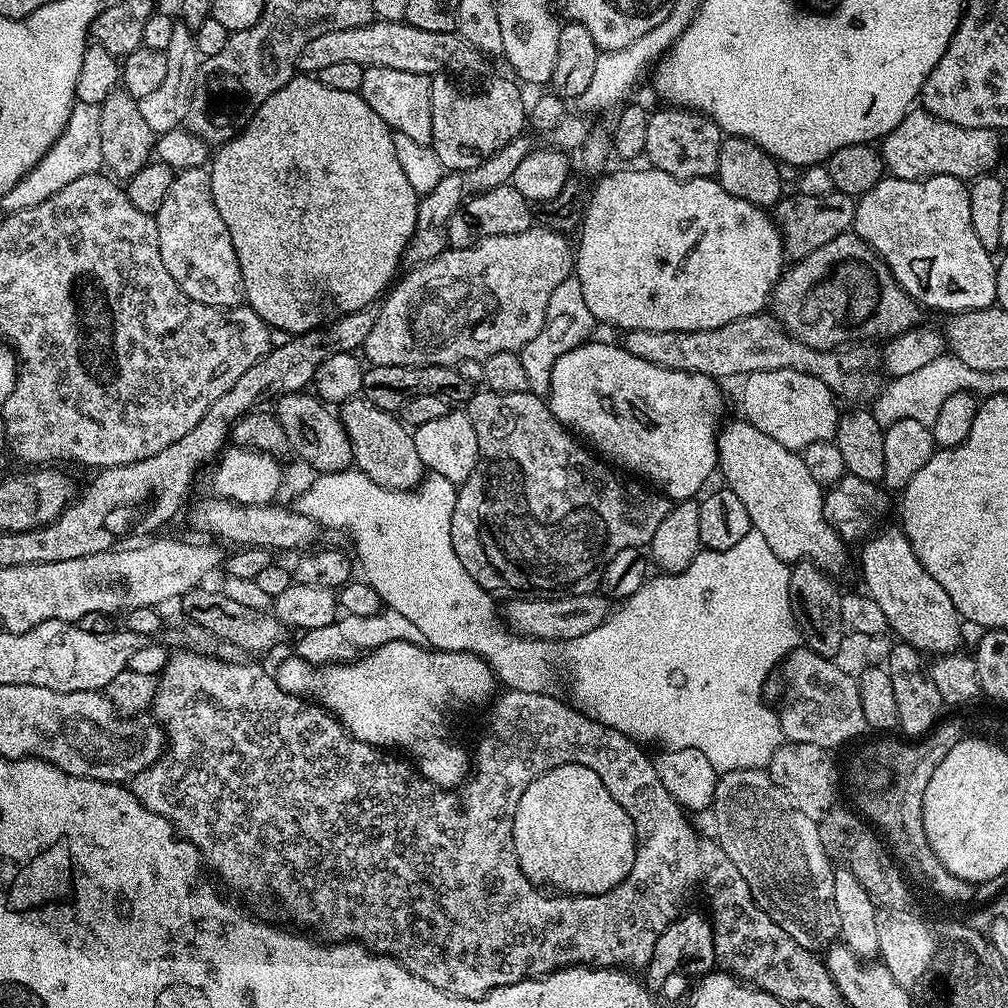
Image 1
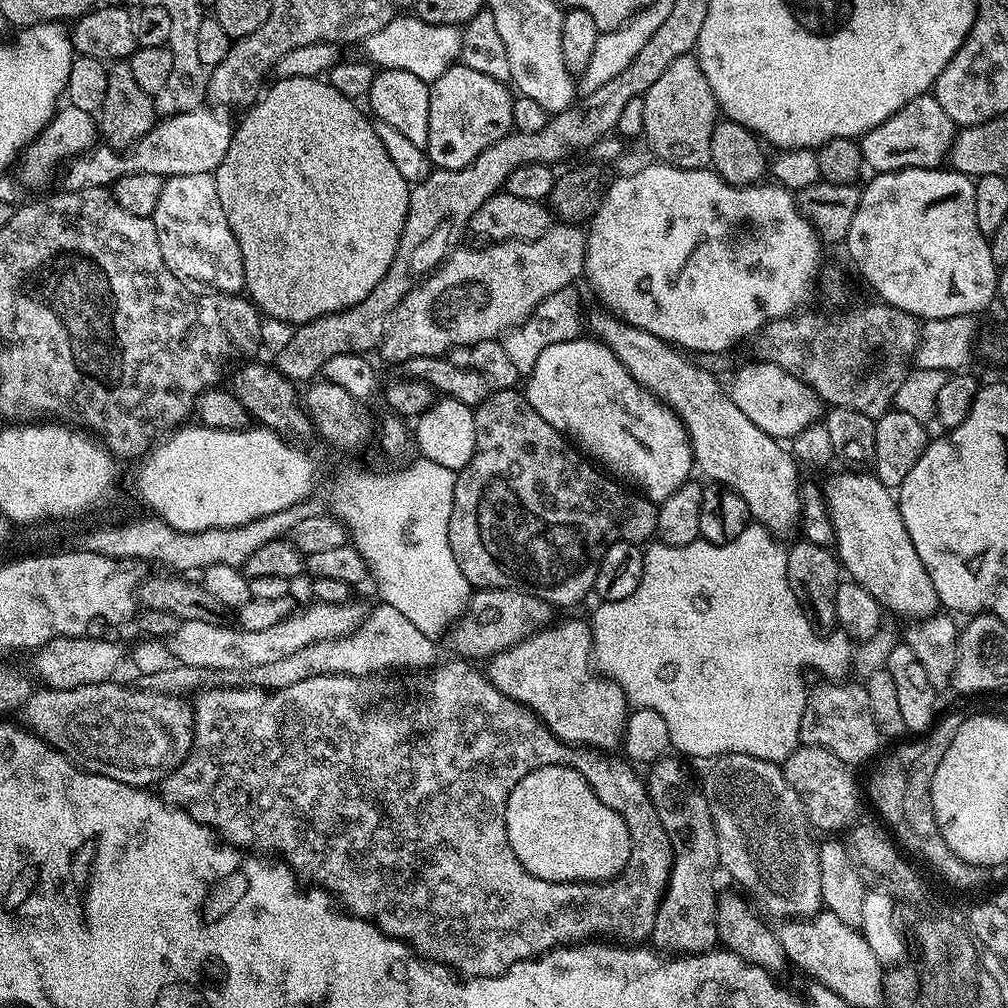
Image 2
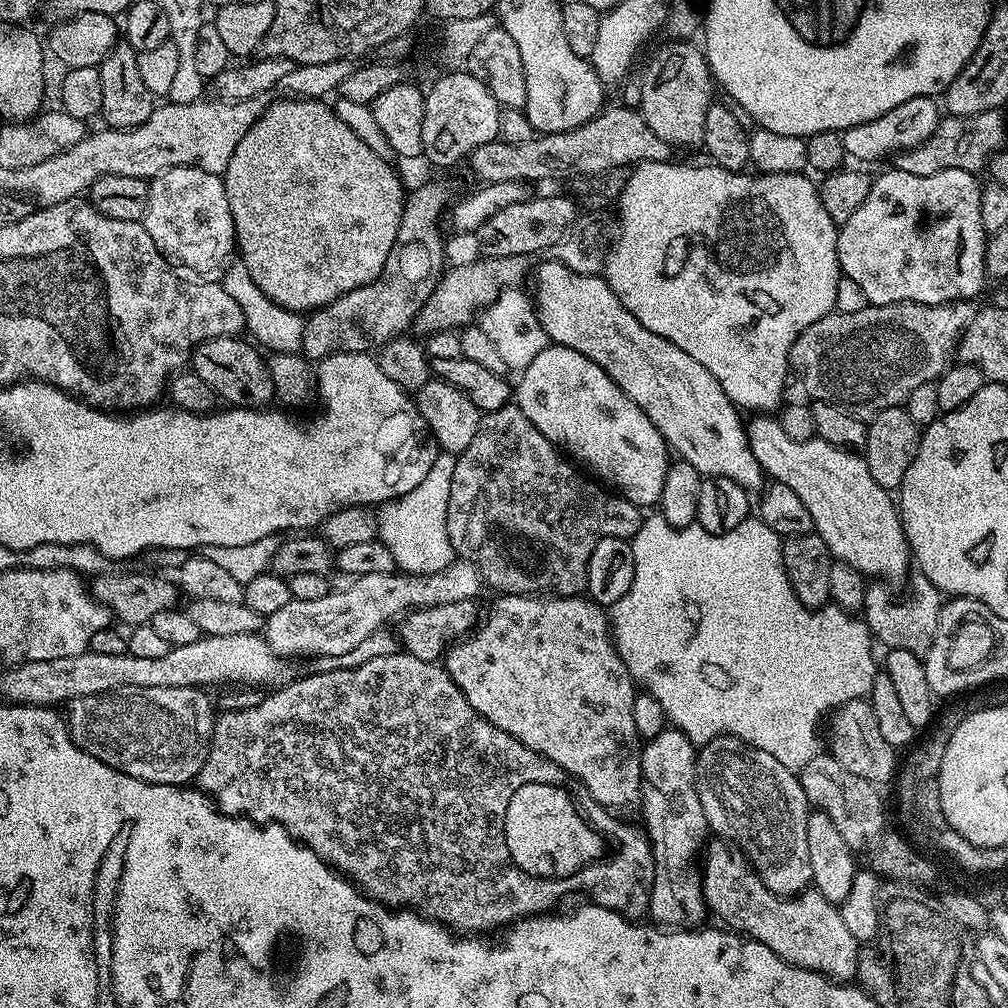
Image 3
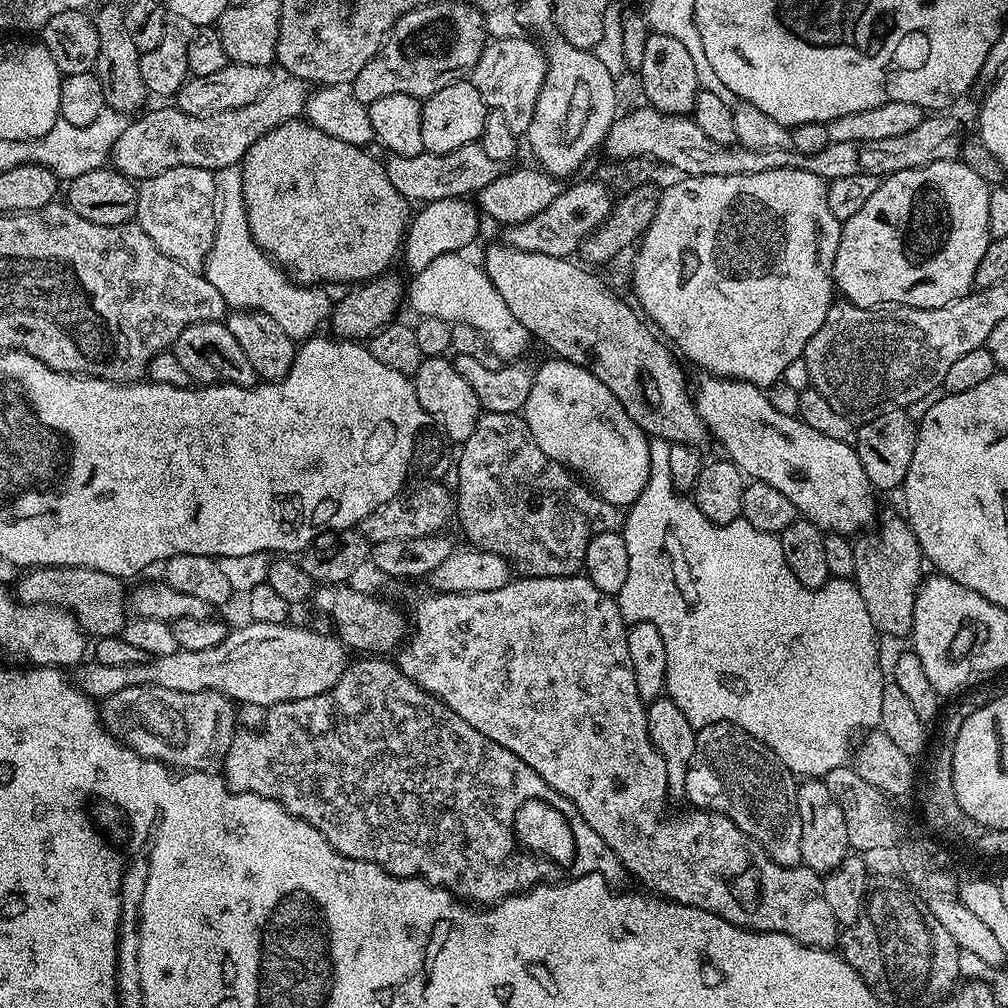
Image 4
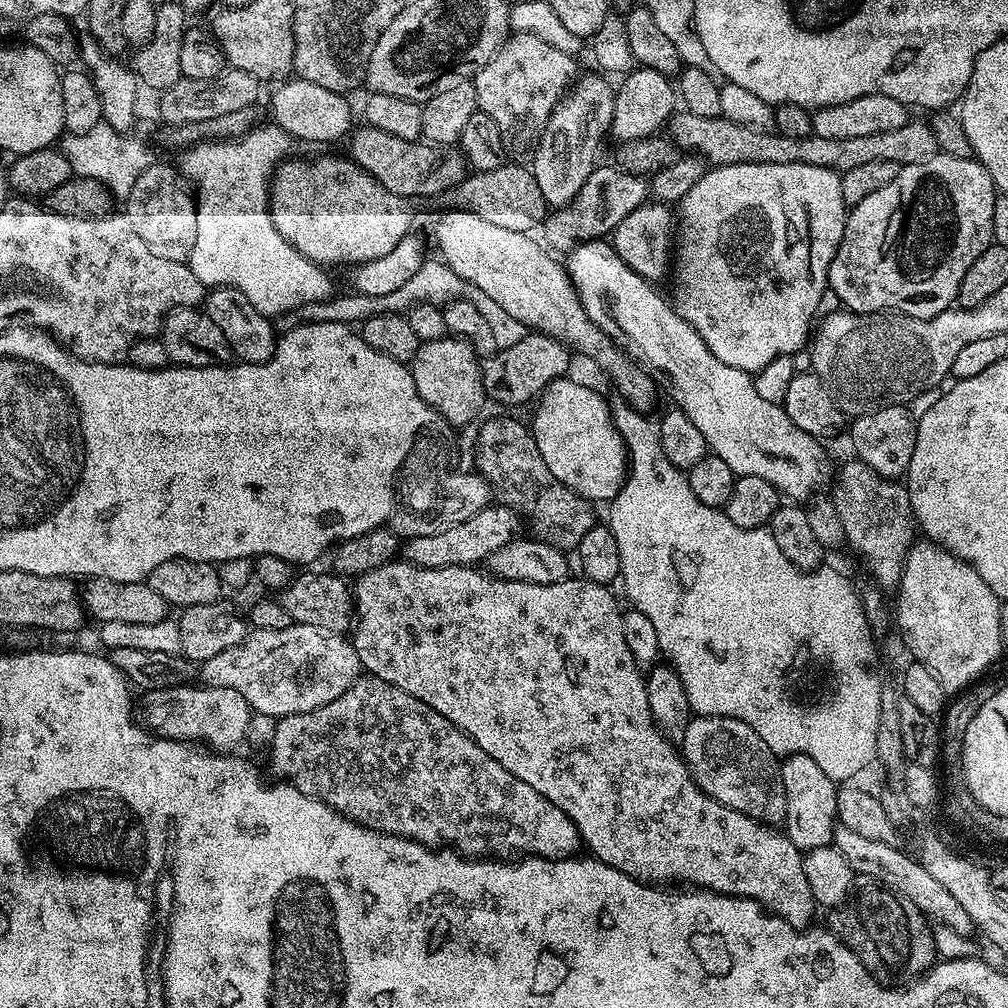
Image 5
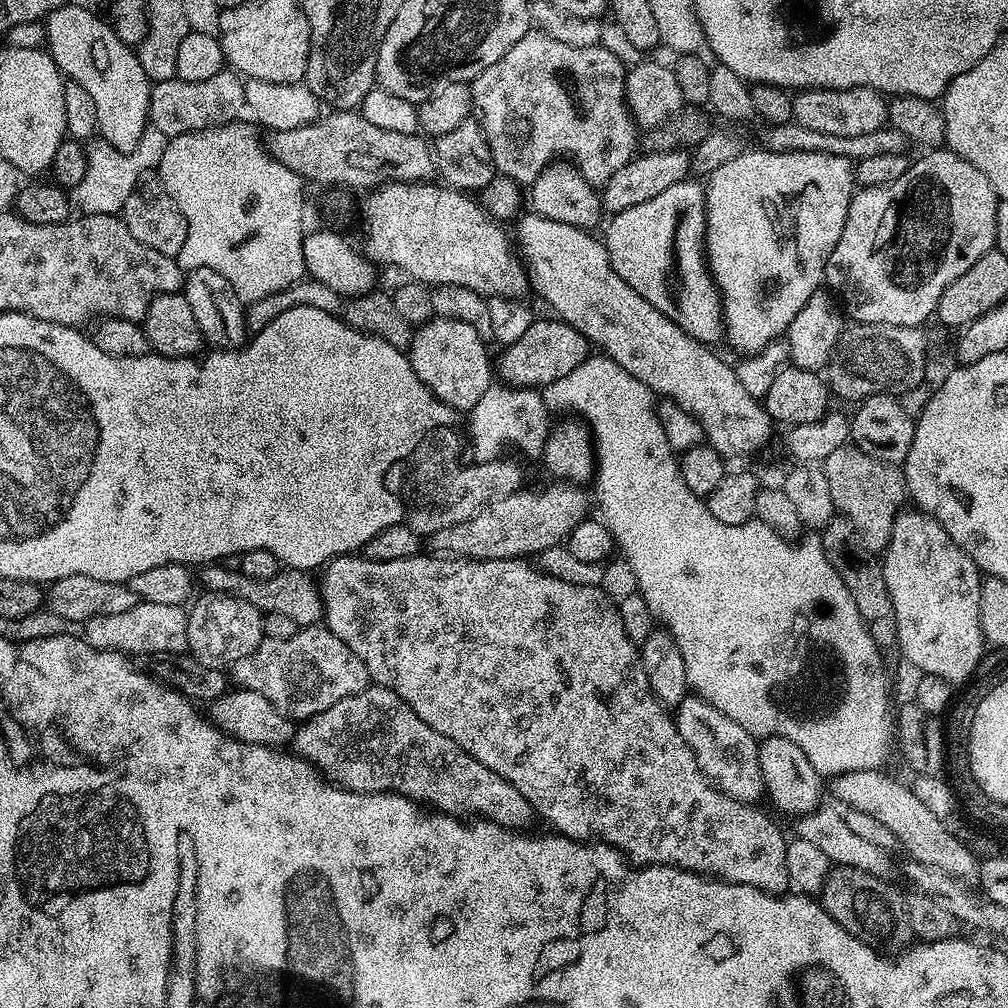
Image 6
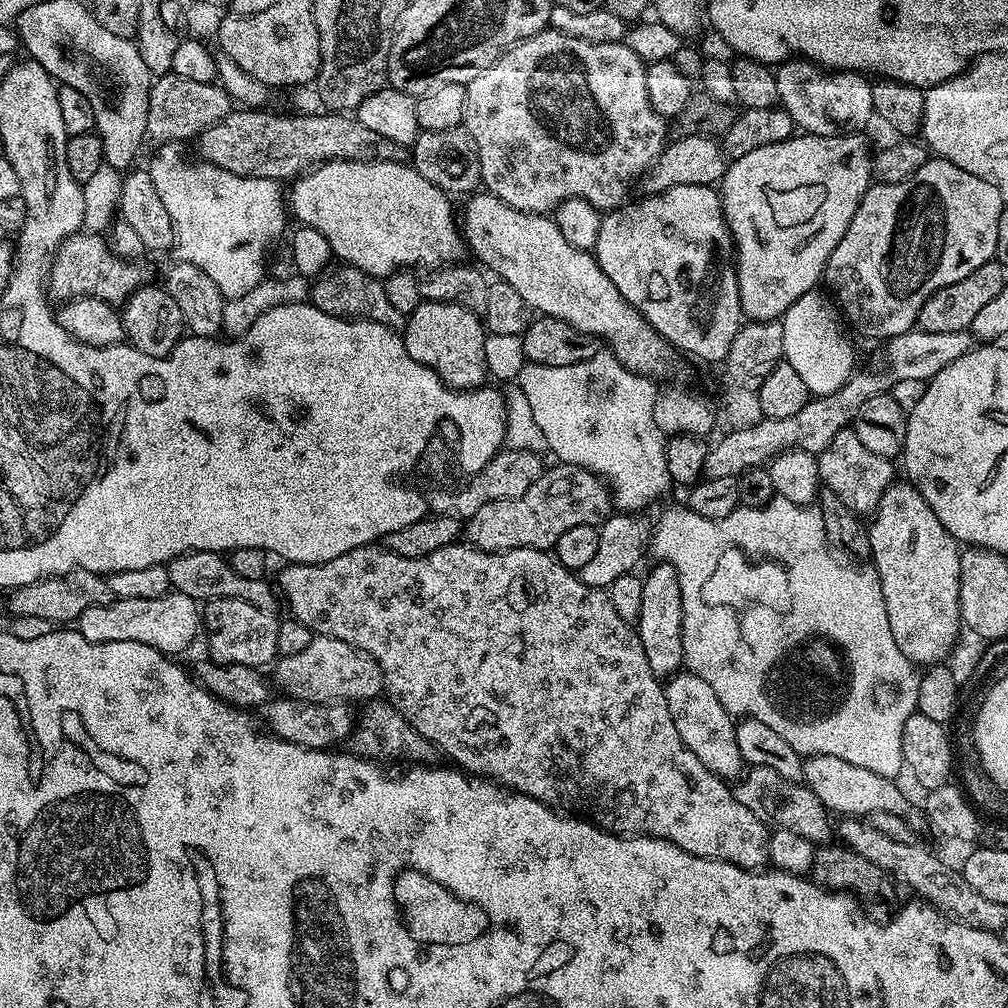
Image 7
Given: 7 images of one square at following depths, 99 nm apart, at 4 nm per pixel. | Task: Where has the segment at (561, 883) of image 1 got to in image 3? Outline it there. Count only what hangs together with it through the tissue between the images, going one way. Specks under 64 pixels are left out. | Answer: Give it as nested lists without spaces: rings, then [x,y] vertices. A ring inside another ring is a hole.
[[[541,782],[538,784],[524,784],[518,790],[514,790],[514,794],[510,798],[510,802],[506,806],[506,814],[504,815],[504,837],[506,838],[506,846],[508,847],[508,856],[520,867],[522,871],[531,876],[546,876],[549,878],[563,878],[565,876],[573,876],[575,872],[581,872],[582,869],[595,865],[601,859],[600,856],[604,852],[604,840],[584,821],[582,813],[576,809],[576,804],[563,792],[560,788],[555,788],[555,783]]]

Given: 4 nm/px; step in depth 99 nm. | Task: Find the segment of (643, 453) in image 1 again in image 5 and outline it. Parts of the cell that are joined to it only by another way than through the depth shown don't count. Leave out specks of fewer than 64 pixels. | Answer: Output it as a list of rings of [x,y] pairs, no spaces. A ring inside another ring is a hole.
[[[552,380],[535,401],[532,436],[550,474],[583,500],[610,502],[628,474],[628,449],[612,420],[612,408],[592,388],[576,380]]]

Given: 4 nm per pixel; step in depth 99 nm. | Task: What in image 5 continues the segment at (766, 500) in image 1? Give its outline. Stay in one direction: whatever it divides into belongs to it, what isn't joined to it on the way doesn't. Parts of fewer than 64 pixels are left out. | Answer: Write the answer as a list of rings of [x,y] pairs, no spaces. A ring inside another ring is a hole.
[[[444,210],[436,217],[432,232],[436,235],[438,256],[454,274],[460,275],[468,286],[492,298],[528,330],[562,342],[573,353],[581,352],[597,360],[608,371],[609,378],[616,383],[627,403],[633,408],[648,410],[658,393],[656,381],[636,361],[625,356],[605,332],[594,326],[594,322],[590,322],[565,265],[561,261],[559,264],[556,261],[559,259],[539,239],[531,240],[533,237],[527,232],[494,226],[477,214],[463,210]]]

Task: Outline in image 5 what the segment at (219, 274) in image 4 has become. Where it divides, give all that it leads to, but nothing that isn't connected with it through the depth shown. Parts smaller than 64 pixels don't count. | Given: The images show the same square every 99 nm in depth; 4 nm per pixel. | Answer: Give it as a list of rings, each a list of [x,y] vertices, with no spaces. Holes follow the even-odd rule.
[[[267,122],[259,128],[253,126],[231,142],[200,142],[183,149],[178,171],[185,181],[196,180],[194,199],[198,213],[198,238],[194,250],[186,261],[188,269],[206,286],[237,288],[258,311],[269,318],[277,318],[283,312],[292,312],[303,304],[312,306],[317,301],[333,295],[332,280],[321,265],[307,260],[297,248],[278,230],[272,221],[270,208],[270,181],[274,169],[282,158],[289,155],[290,137],[275,122]]]

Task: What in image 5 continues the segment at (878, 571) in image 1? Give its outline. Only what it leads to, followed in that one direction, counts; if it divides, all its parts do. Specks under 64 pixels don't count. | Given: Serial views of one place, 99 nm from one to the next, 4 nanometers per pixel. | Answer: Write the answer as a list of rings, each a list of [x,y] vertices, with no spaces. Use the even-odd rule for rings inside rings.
[[[607,239],[588,240],[585,244],[576,245],[567,253],[566,271],[590,322],[605,332],[625,356],[636,361],[663,391],[664,388],[668,391],[671,403],[680,408],[682,414],[686,414],[686,418],[698,426],[698,430],[702,430],[711,455],[722,458],[722,462],[726,462],[726,466],[730,466],[730,470],[737,476],[766,478],[766,482],[773,484],[777,492],[792,502],[807,501],[816,494],[811,492],[824,487],[827,489],[833,483],[834,464],[832,468],[832,460],[824,449],[827,447],[815,436],[806,434],[806,430],[798,430],[798,426],[790,422],[781,405],[765,402],[758,395],[753,373],[726,366],[726,362],[714,358],[714,354],[710,354],[710,346],[702,342],[700,335],[684,320],[683,315],[675,307],[672,309],[648,285],[651,283],[645,277],[622,262]]]

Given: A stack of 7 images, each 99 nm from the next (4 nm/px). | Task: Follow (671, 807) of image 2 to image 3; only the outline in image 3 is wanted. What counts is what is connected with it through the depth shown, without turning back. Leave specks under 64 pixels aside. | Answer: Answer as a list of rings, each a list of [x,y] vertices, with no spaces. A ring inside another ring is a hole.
[[[665,726],[640,749],[642,799],[638,808],[644,811],[642,828],[652,845],[654,858],[654,886],[650,890],[648,912],[657,925],[672,930],[701,927],[705,923],[704,916],[709,915],[697,870],[698,857],[710,836],[696,789],[697,751],[697,745],[692,744],[682,730],[671,726]]]

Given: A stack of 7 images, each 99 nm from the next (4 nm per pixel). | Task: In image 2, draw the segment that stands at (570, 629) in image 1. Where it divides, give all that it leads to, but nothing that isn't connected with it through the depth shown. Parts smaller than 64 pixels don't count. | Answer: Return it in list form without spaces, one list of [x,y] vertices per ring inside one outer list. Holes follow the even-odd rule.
[[[482,588],[469,595],[462,611],[450,625],[447,633],[448,644],[460,658],[484,656],[490,658],[497,652],[525,640],[538,628],[546,628],[553,623],[553,605],[542,598],[520,592],[516,588]]]

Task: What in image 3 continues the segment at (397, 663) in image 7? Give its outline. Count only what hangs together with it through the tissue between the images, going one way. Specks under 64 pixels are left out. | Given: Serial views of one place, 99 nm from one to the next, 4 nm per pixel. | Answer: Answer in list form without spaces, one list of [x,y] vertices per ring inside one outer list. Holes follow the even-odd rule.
[[[500,594],[495,598],[497,600],[486,608],[479,627],[451,645],[442,660],[466,702],[470,702],[482,718],[498,726],[498,730],[518,738],[518,742],[546,757],[561,773],[569,772],[574,779],[581,780],[585,790],[602,807],[635,805],[642,796],[642,737],[634,726],[638,688],[616,649],[609,613],[583,595]],[[719,838],[707,841],[702,856],[702,883],[708,911],[721,920],[717,920],[721,925],[762,942],[762,946],[770,946],[778,958],[821,972],[829,980],[852,982],[857,979],[861,945],[854,934],[850,934],[846,922],[842,922],[839,907],[822,898],[820,892],[805,890],[794,896],[774,894],[752,869],[744,853]]]

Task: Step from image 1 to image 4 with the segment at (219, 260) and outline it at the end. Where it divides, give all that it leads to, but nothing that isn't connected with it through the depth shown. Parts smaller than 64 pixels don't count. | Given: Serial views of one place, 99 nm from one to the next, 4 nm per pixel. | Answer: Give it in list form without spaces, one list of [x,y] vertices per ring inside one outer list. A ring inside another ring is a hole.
[[[174,166],[174,170],[162,170],[162,174],[143,181],[139,189],[135,223],[166,258],[186,266],[191,272],[203,273],[216,241],[218,197],[213,169]]]

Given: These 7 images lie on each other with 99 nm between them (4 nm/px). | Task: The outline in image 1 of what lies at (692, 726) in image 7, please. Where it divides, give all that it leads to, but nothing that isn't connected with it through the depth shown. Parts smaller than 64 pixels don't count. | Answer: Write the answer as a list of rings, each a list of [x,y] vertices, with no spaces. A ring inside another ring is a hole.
[[[743,768],[719,773],[710,809],[712,820],[716,823],[714,839],[738,866],[742,878],[746,878],[753,902],[770,919],[778,922],[778,926],[782,926],[782,930],[786,930],[798,946],[824,950],[840,934],[838,910],[834,910],[834,864],[818,838],[819,823],[806,818],[806,814],[802,814],[802,810],[795,808],[791,802],[784,801],[783,804],[780,799],[785,799],[785,796],[785,789],[779,788],[765,769]]]

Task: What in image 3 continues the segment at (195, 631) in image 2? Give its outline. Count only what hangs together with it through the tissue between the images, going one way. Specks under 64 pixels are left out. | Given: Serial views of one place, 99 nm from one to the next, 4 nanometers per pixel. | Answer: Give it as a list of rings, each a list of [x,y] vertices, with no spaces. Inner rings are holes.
[[[463,558],[453,559],[450,567],[442,569],[441,572],[429,572],[427,576],[409,576],[397,570],[386,574],[358,576],[349,584],[352,585],[342,589],[341,592],[329,590],[325,596],[316,599],[315,602],[302,602],[301,600],[286,602],[282,610],[277,610],[274,615],[267,617],[264,621],[262,635],[268,645],[279,656],[285,658],[293,658],[292,656],[317,658],[349,653],[354,646],[361,645],[366,638],[383,629],[387,625],[387,620],[394,619],[395,621],[417,608],[428,608],[432,604],[476,600],[479,597],[480,588],[482,589],[480,571],[469,560]]]

